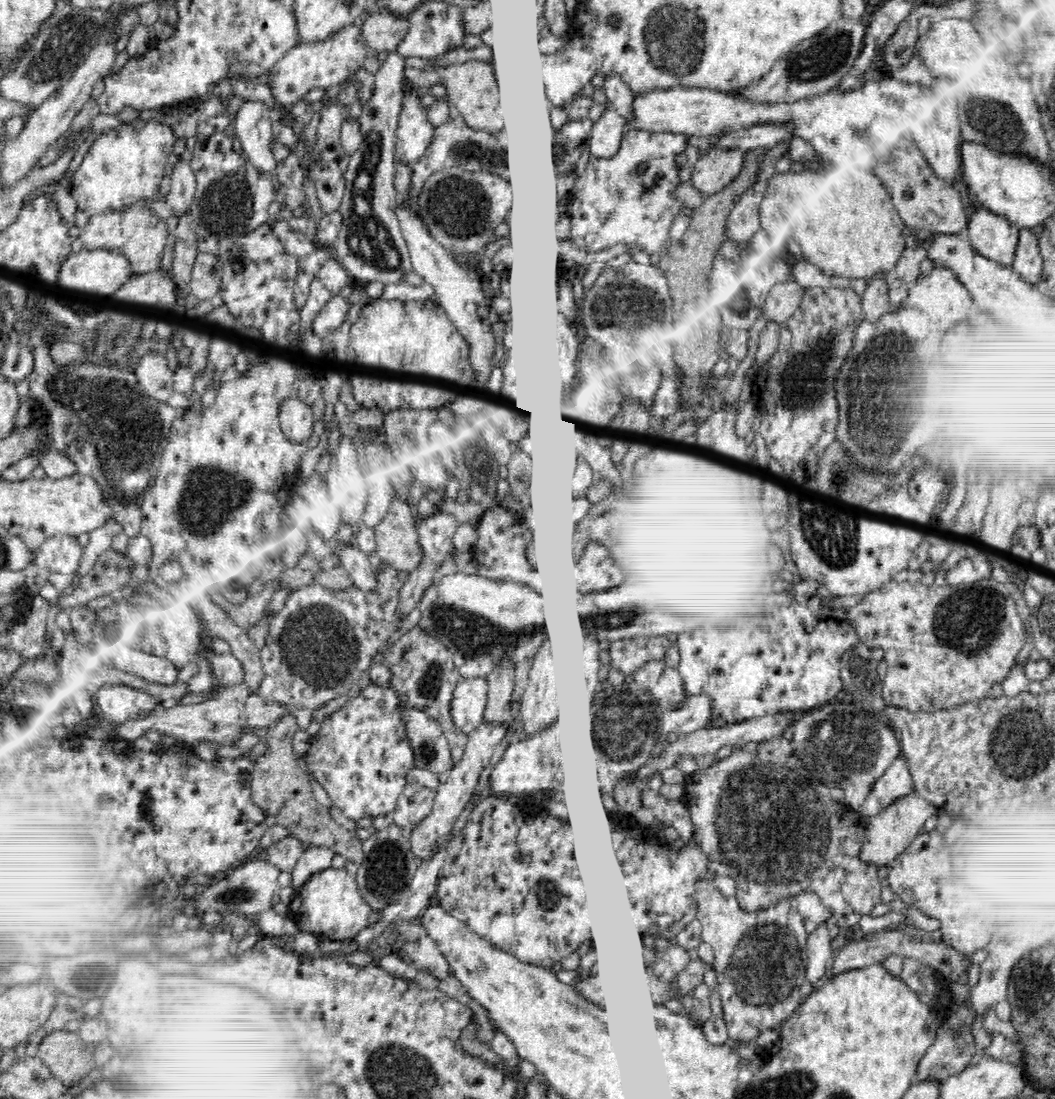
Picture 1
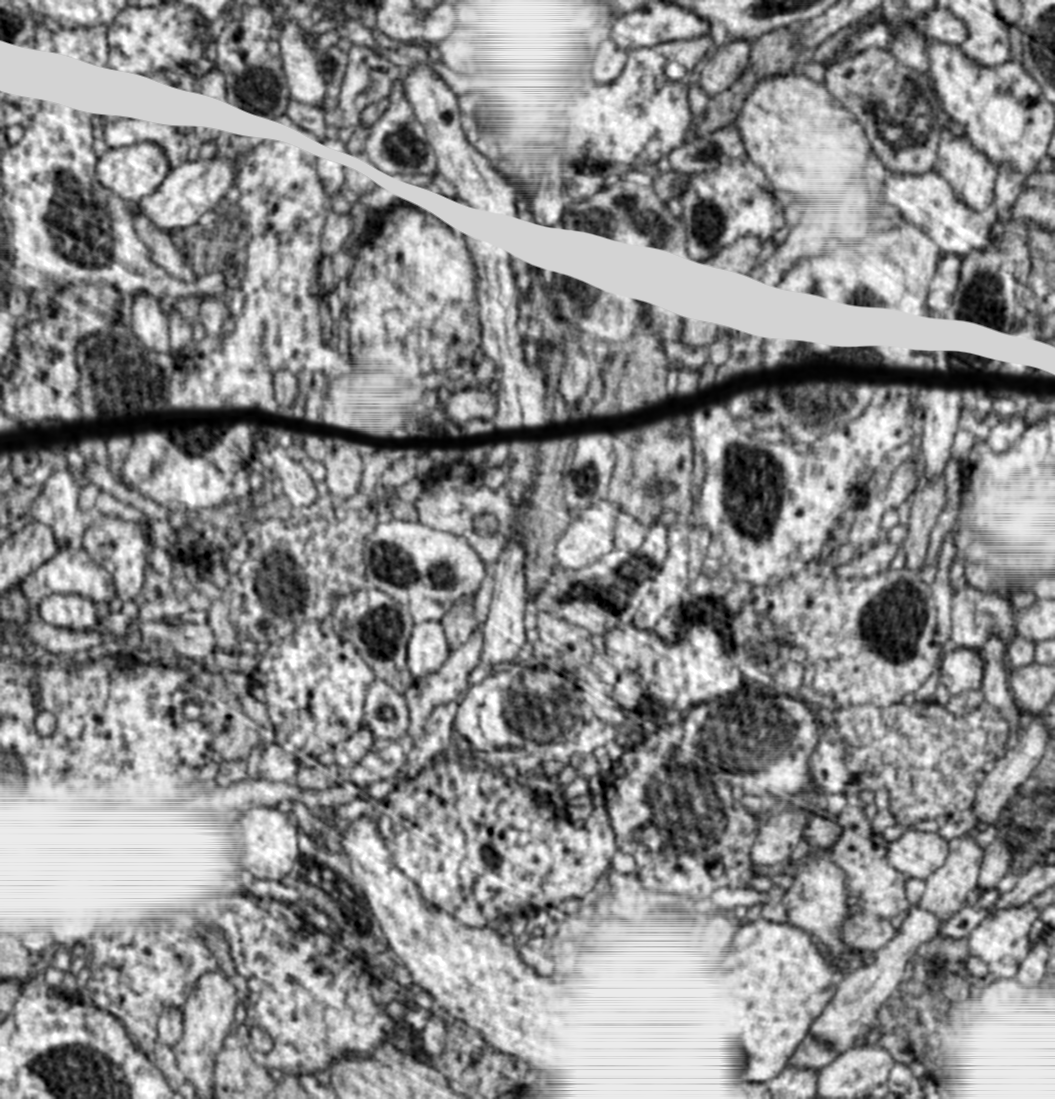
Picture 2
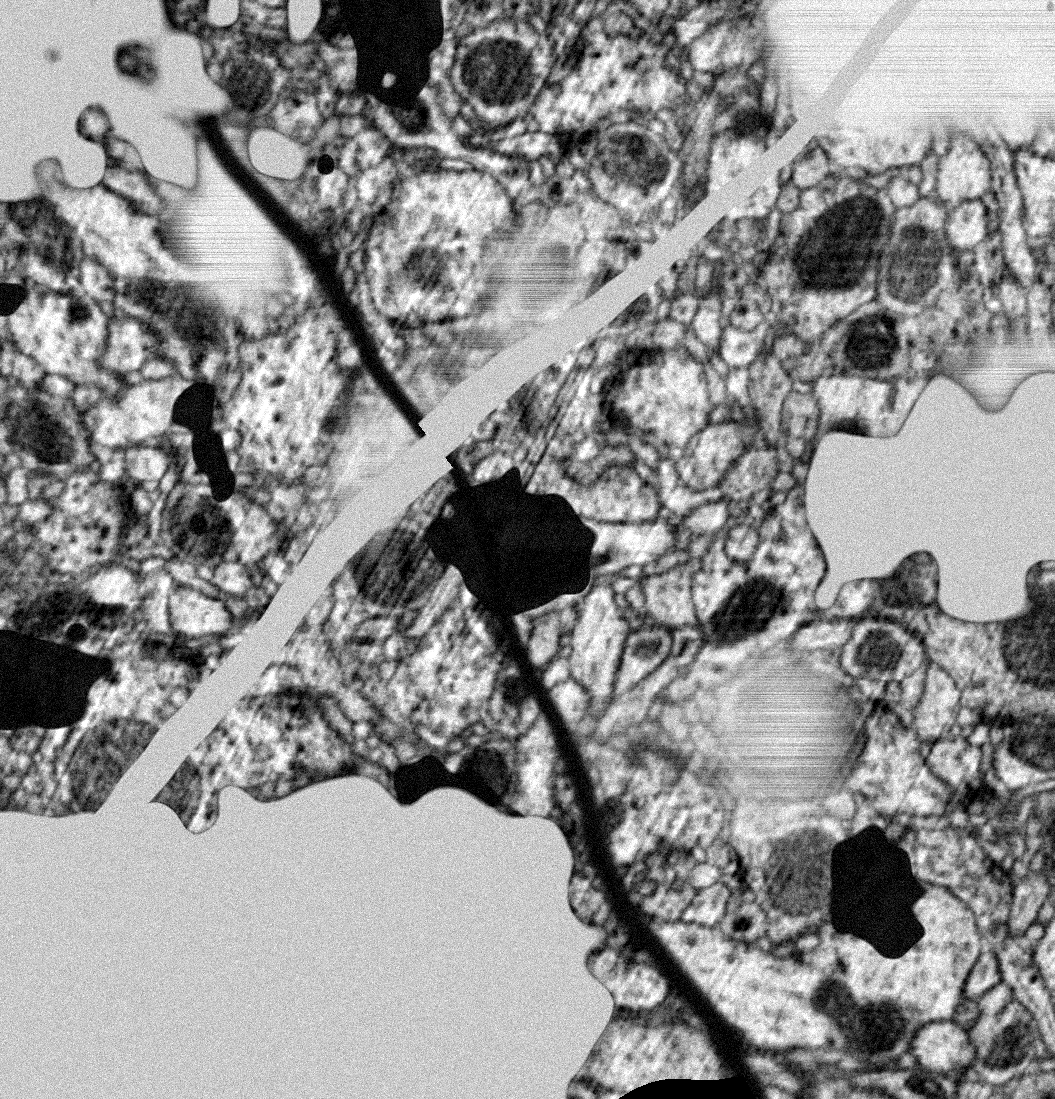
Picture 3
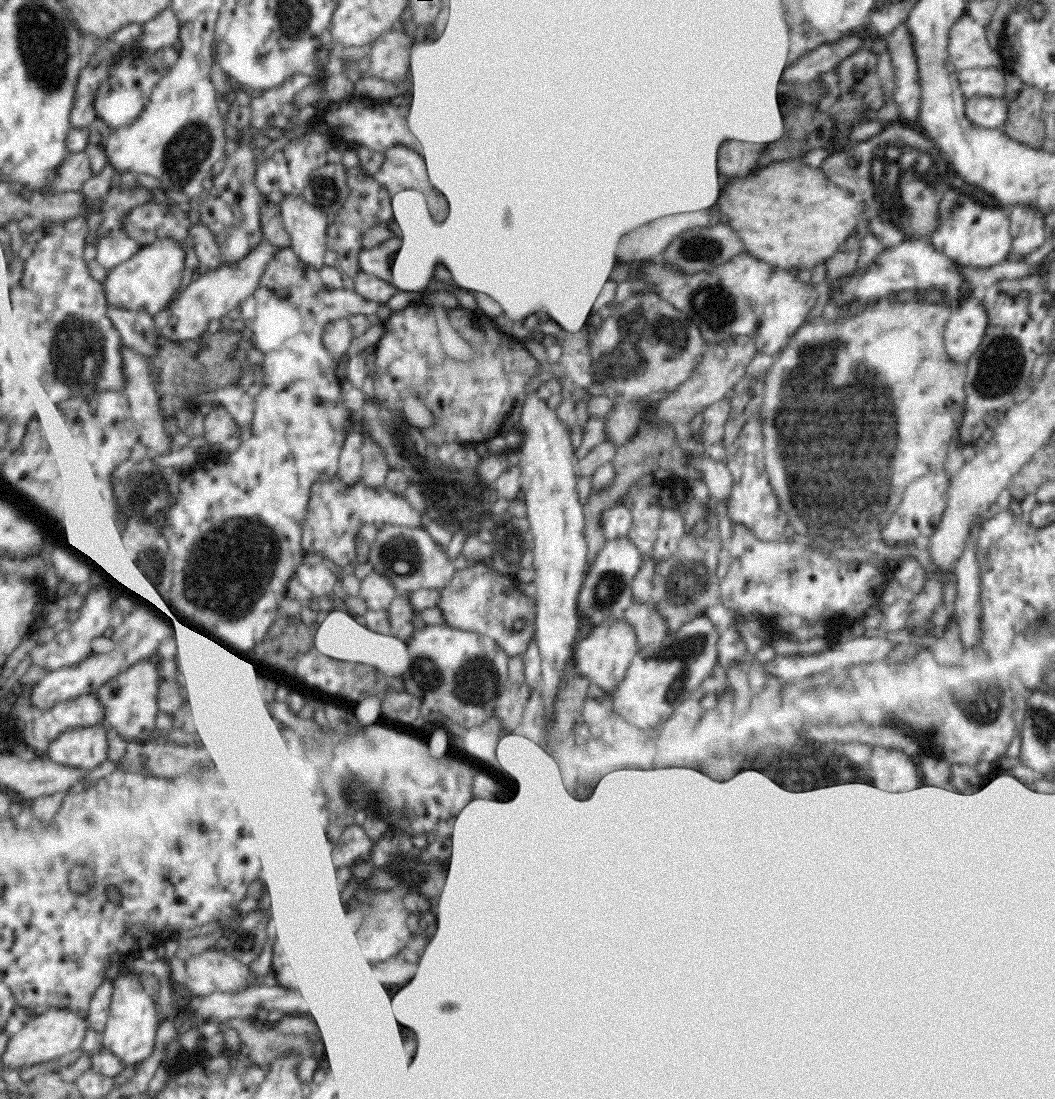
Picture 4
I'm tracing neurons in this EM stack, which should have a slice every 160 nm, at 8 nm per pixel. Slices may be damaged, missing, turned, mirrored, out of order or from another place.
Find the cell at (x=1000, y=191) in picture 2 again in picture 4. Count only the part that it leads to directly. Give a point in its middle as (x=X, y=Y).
(x=1029, y=233)

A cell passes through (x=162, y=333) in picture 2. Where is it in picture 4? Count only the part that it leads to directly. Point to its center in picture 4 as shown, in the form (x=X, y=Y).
(x=144, y=400)

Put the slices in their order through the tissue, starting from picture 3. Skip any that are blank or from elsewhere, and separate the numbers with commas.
3, 1, 2, 4

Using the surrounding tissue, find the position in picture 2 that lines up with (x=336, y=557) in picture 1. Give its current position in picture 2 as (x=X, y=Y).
(x=296, y=493)

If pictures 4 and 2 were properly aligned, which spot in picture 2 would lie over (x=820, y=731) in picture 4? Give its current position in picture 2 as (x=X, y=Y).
(x=746, y=672)

